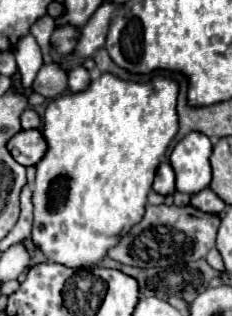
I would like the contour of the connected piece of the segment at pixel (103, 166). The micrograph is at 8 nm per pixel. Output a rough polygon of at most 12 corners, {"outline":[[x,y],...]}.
{"outline":[[179,82],[45,110],[33,244],[93,266],[143,218]]}

